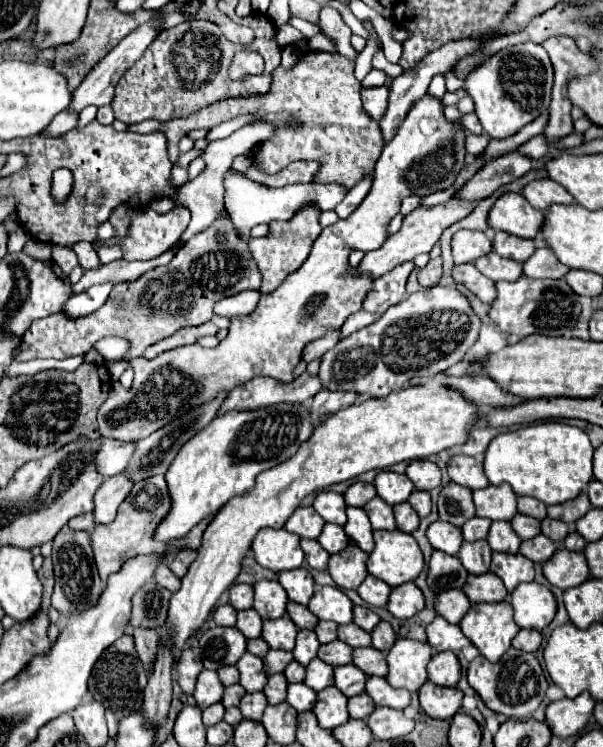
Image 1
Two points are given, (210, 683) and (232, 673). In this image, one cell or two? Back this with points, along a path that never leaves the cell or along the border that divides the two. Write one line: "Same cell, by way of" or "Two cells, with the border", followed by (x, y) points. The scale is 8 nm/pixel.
Two cells, with the border (216, 671), (218, 673), (218, 676), (220, 677), (220, 682), (222, 682), (222, 684), (225, 687)

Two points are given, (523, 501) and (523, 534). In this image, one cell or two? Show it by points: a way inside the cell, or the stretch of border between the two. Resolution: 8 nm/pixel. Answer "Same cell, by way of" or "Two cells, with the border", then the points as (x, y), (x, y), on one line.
Two cells, with the border (517, 513), (532, 518), (536, 518), (536, 520), (541, 521)

